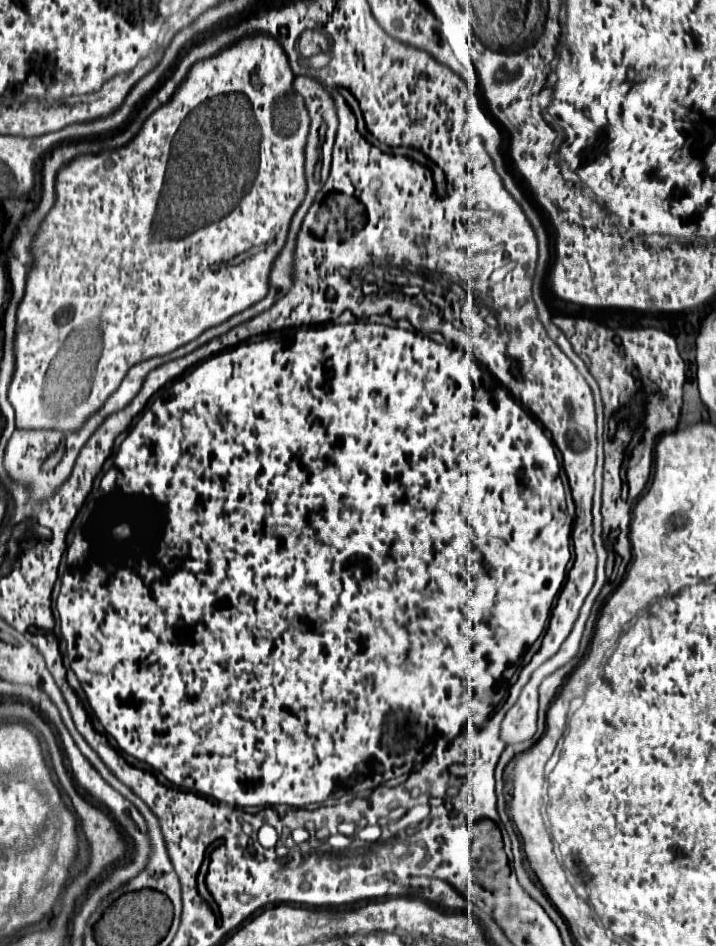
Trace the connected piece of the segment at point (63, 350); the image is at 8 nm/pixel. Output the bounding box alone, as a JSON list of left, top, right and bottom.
[9,32,309,432]

